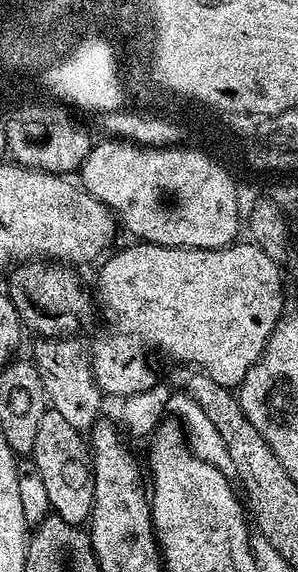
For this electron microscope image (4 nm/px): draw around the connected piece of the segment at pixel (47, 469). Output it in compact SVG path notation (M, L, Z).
M45 409L38 424L38 436L31 452L38 472L42 472L42 484L46 484L46 496L51 513L66 520L66 524L83 527L92 517L94 484L92 483L92 464L86 438L75 430L62 417L62 412Z

